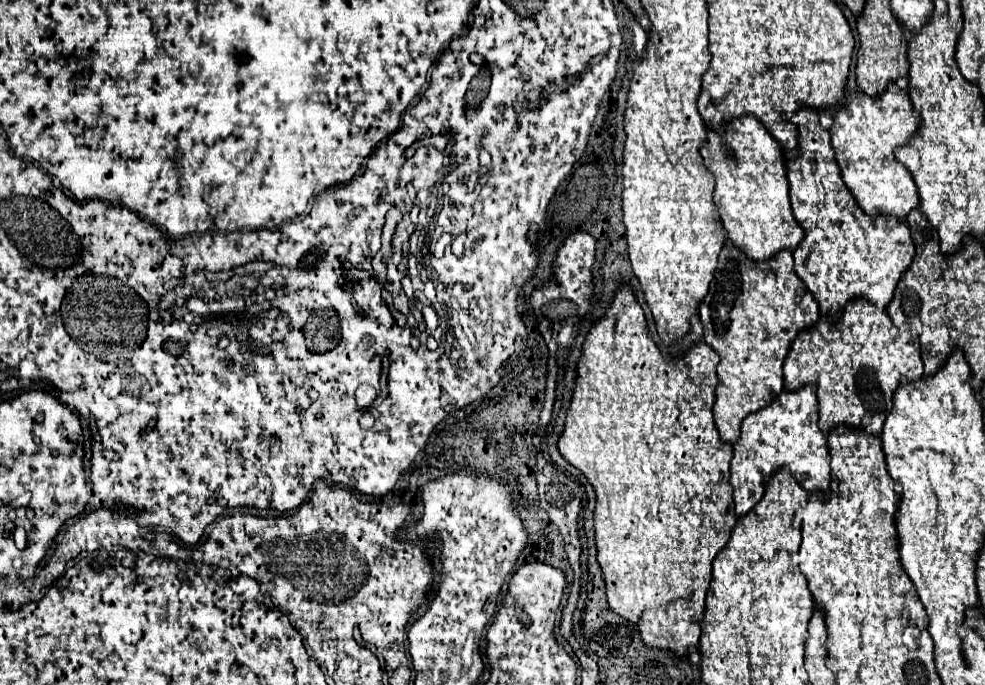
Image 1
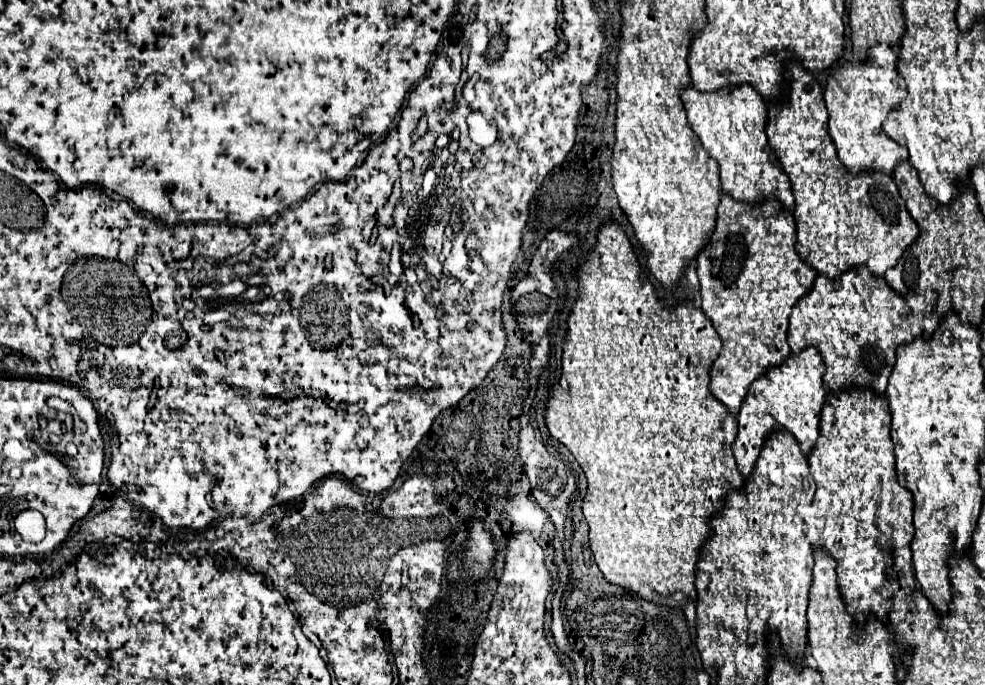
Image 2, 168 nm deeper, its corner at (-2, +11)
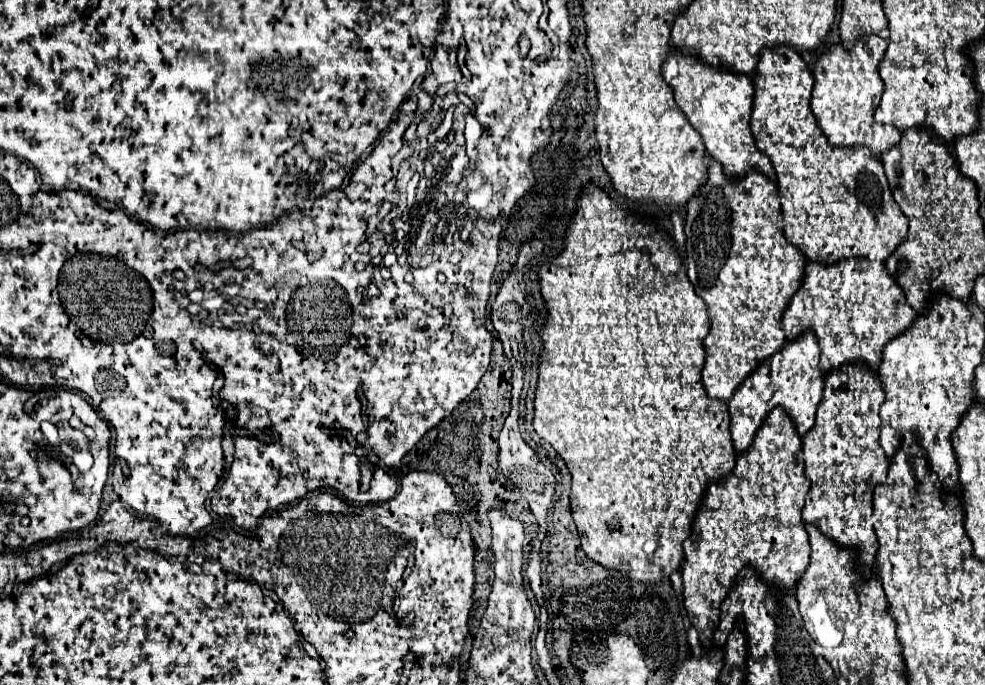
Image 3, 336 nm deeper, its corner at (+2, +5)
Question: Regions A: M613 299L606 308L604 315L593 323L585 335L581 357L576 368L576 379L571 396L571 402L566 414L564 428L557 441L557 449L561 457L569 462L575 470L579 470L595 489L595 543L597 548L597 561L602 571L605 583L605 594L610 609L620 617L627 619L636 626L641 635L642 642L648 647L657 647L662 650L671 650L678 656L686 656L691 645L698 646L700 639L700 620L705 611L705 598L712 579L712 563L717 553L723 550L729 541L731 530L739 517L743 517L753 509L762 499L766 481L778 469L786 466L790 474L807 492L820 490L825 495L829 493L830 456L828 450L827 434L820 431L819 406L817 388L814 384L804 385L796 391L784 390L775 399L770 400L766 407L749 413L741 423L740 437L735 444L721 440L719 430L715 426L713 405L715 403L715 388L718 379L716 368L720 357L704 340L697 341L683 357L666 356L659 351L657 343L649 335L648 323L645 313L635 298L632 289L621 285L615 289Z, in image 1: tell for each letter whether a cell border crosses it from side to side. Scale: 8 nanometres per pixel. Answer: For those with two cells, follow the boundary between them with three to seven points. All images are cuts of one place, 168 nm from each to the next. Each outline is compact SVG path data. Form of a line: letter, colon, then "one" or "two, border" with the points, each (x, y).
A: two, border (733, 444), (733, 454), (729, 462), (729, 481), (733, 489), (734, 513), (738, 517)

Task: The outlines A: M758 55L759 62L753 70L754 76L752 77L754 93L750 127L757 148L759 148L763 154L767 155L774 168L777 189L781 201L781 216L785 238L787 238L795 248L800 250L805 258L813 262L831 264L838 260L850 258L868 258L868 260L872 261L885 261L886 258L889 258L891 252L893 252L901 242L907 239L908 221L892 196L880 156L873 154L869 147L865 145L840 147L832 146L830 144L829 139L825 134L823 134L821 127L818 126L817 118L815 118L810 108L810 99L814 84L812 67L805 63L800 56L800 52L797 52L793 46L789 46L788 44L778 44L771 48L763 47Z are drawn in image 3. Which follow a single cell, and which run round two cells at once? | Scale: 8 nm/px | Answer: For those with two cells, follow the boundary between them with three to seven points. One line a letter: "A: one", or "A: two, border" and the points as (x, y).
A: one

